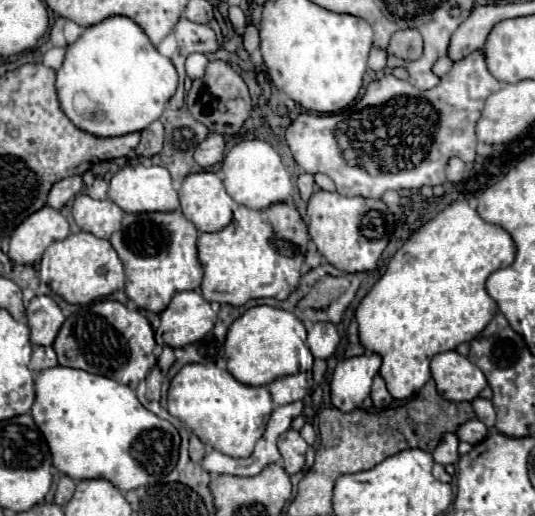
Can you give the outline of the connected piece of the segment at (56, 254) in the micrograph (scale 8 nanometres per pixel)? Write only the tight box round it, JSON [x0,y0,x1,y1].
[39,233,123,305]

